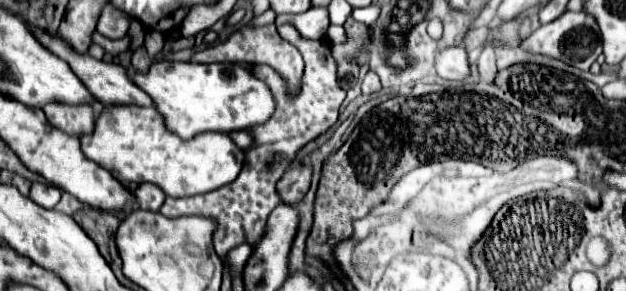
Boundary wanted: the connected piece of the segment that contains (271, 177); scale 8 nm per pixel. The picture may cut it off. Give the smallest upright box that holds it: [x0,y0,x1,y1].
[161,24,345,258]

